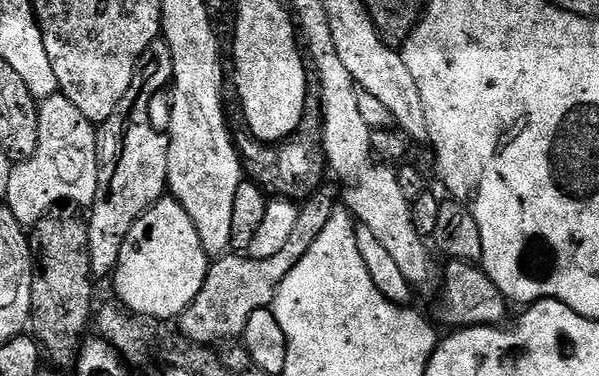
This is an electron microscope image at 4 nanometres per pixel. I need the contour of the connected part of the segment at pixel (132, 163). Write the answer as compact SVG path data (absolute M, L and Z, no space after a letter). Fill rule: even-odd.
M154 40L141 54L133 82L121 98L113 118L101 125L99 138L99 185L97 198L89 208L89 262L92 277L110 277L121 258L121 246L129 230L168 191L167 167L169 146L167 136L155 129L151 121L151 99L174 81L173 54L166 40Z

